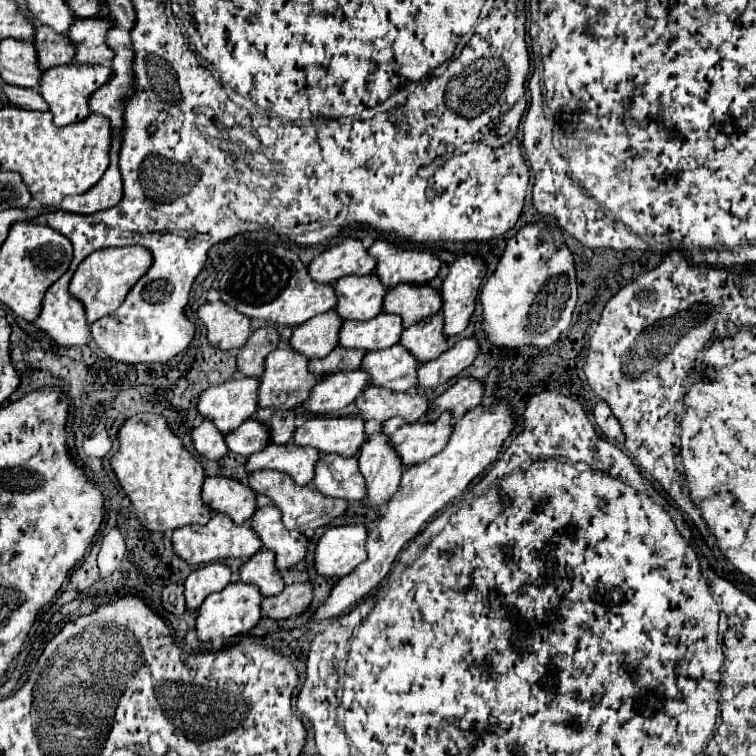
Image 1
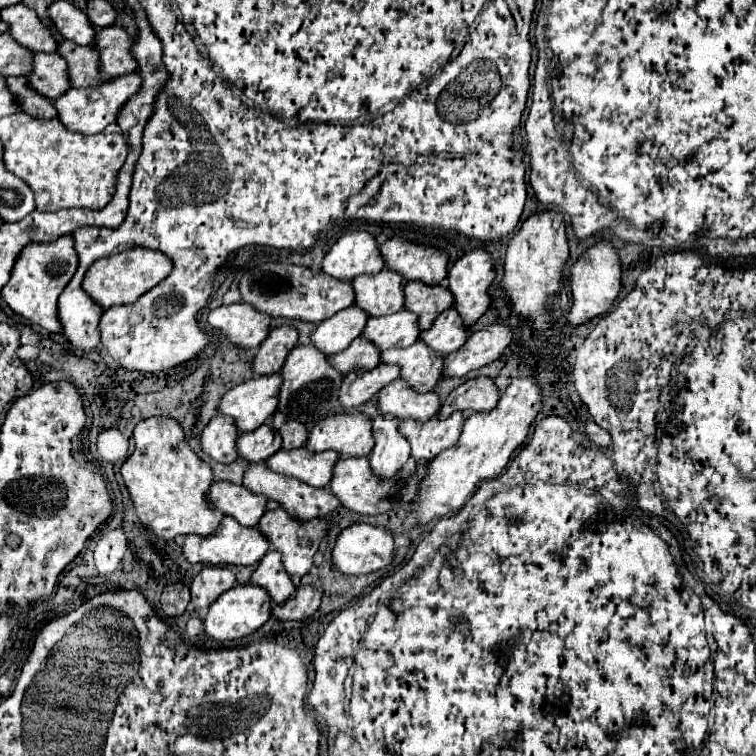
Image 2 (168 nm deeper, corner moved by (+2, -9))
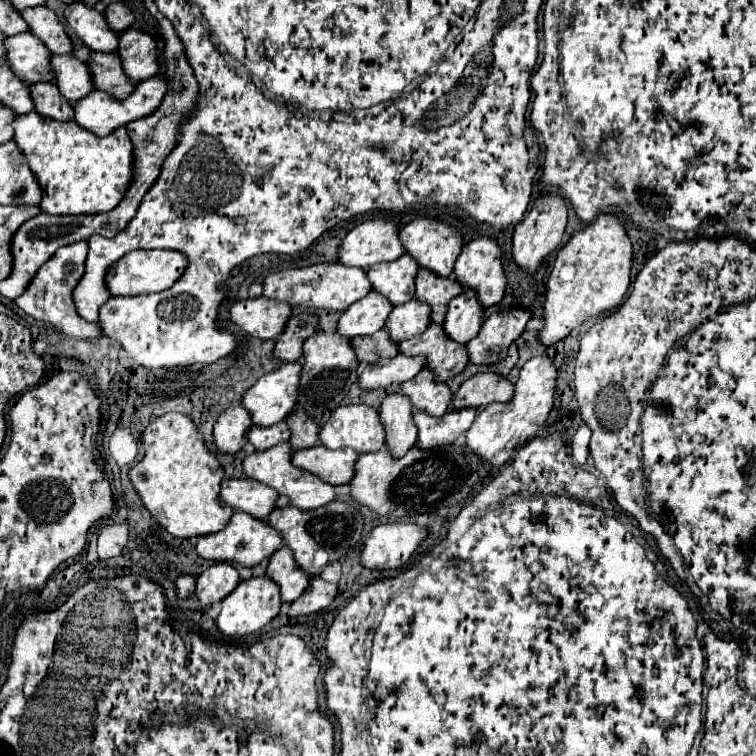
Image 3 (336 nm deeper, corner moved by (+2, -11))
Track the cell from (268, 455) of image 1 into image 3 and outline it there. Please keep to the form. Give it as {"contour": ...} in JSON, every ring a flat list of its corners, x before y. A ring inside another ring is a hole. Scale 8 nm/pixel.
{"contour":[[316,445,312,449,302,449,292,455,292,463,304,471,318,475,320,479,328,481,330,485,344,485,350,483,354,477,358,453,348,449,328,449,324,445]]}

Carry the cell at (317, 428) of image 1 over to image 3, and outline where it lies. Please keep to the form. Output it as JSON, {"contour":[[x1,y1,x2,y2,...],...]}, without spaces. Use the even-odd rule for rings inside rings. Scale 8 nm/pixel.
{"contour":[[368,405,338,407,322,427,320,443,330,449,352,447,358,453,378,451,386,443,380,411]]}

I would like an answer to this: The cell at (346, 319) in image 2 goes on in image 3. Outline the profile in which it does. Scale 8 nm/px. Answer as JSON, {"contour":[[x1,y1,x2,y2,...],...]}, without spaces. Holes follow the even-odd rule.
{"contour":[[370,291,364,299,356,301,352,307,348,307,348,311,342,313,338,331,350,339,358,335,372,335,384,327,392,309,392,303,384,295]]}

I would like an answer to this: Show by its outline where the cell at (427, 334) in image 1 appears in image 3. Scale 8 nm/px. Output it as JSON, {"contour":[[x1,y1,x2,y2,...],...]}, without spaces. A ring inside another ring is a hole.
{"contour":[[464,289,464,293,452,299,452,303,448,305,444,331,450,339,458,343,468,343,470,339,474,339,474,335,480,331,484,323,482,315,484,315,484,307,480,305,476,291]]}

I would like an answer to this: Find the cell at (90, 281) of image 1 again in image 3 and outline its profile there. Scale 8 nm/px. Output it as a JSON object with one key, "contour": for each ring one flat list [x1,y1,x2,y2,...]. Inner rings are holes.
{"contour":[[152,249,152,251,132,251,124,255,116,265,106,273,106,285,112,295,140,295,140,293,158,293,170,289,186,271,188,259,180,251,170,249]]}

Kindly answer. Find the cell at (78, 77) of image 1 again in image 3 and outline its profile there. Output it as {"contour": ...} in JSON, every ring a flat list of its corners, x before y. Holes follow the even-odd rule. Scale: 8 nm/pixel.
{"contour":[[160,77,148,79,148,81,140,81,140,83,136,85,136,91,134,91,128,99,124,99,124,101,114,99,112,95,108,95,108,93,104,93,104,91,92,91,86,99,80,99,80,101,74,105,74,111,76,111,74,121,76,121,80,127,84,127,84,129,88,129,88,131,92,131,92,133,104,137,104,135,110,135,114,129,128,125,128,123,134,121,134,119,142,119,142,117,152,115,152,113,160,107,160,103,164,101,166,91,168,91,166,81,160,79]]}

